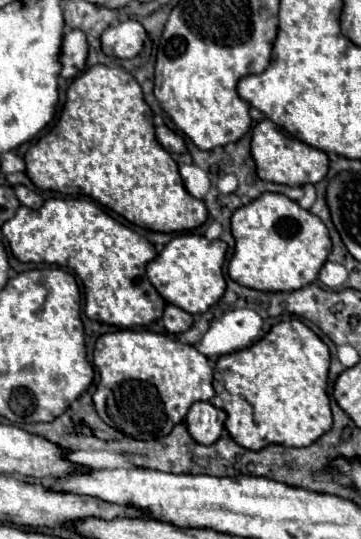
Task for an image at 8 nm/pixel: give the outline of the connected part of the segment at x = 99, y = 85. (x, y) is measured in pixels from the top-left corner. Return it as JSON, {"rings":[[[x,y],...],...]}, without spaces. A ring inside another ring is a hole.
{"rings":[[[97,64],[81,72],[67,90],[67,100],[59,120],[43,138],[39,138],[35,146],[27,150],[25,164],[27,176],[39,190],[55,190],[67,196],[87,196],[121,214],[139,228],[155,232],[183,232],[197,228],[207,220],[203,200],[193,198],[185,190],[175,160],[155,140],[153,112],[143,100],[141,86],[123,68]]]}

